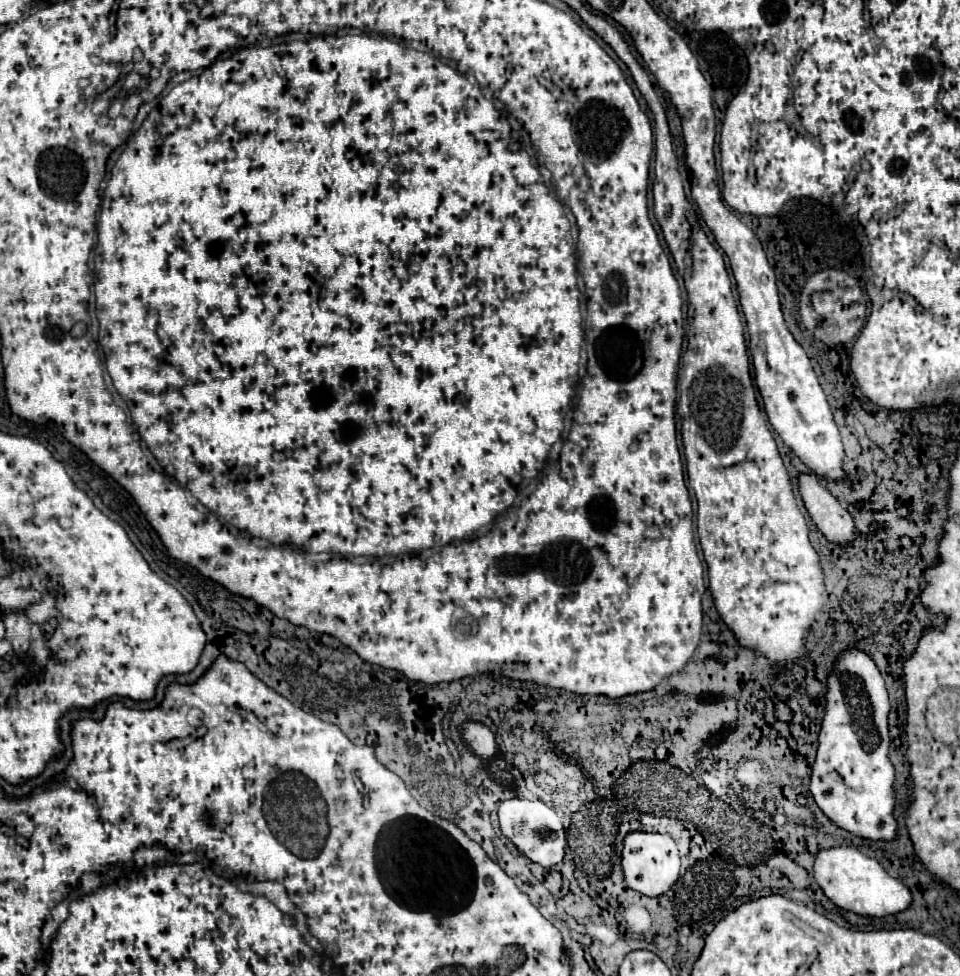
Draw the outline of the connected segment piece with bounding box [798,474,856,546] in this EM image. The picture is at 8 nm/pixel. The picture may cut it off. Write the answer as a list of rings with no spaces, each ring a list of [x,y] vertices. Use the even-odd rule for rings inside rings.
[[[800,474],[800,494],[808,514],[820,532],[834,544],[846,546],[856,540],[854,520],[846,508],[822,486],[814,474]]]

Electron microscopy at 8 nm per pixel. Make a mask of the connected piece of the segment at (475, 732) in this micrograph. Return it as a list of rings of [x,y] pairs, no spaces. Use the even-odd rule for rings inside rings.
[[[466,722],[462,726],[462,736],[470,746],[470,750],[478,754],[482,760],[490,760],[492,756],[500,754],[498,744],[494,740],[494,732],[480,722]]]

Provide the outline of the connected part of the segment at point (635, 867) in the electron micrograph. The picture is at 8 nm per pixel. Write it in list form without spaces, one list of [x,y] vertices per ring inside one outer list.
[[[632,832],[624,840],[622,852],[622,870],[626,884],[644,894],[644,896],[662,896],[680,876],[680,856],[676,842],[668,834],[648,834],[648,832]]]

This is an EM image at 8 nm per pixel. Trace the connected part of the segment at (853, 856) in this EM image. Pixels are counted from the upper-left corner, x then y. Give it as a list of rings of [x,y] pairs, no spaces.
[[[850,846],[828,848],[818,852],[814,862],[814,880],[830,902],[834,902],[842,910],[850,910],[860,916],[884,918],[890,914],[898,914],[906,910],[912,900],[910,890],[900,880],[890,878],[888,872],[876,860],[864,856],[862,852]]]

